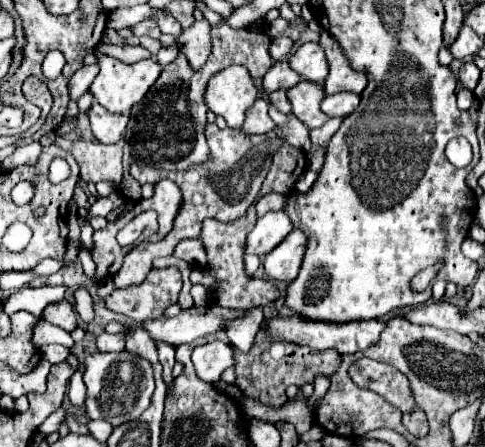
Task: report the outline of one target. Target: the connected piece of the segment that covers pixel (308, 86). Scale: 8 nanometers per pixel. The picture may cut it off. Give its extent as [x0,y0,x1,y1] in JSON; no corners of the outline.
[288,81,330,129]

